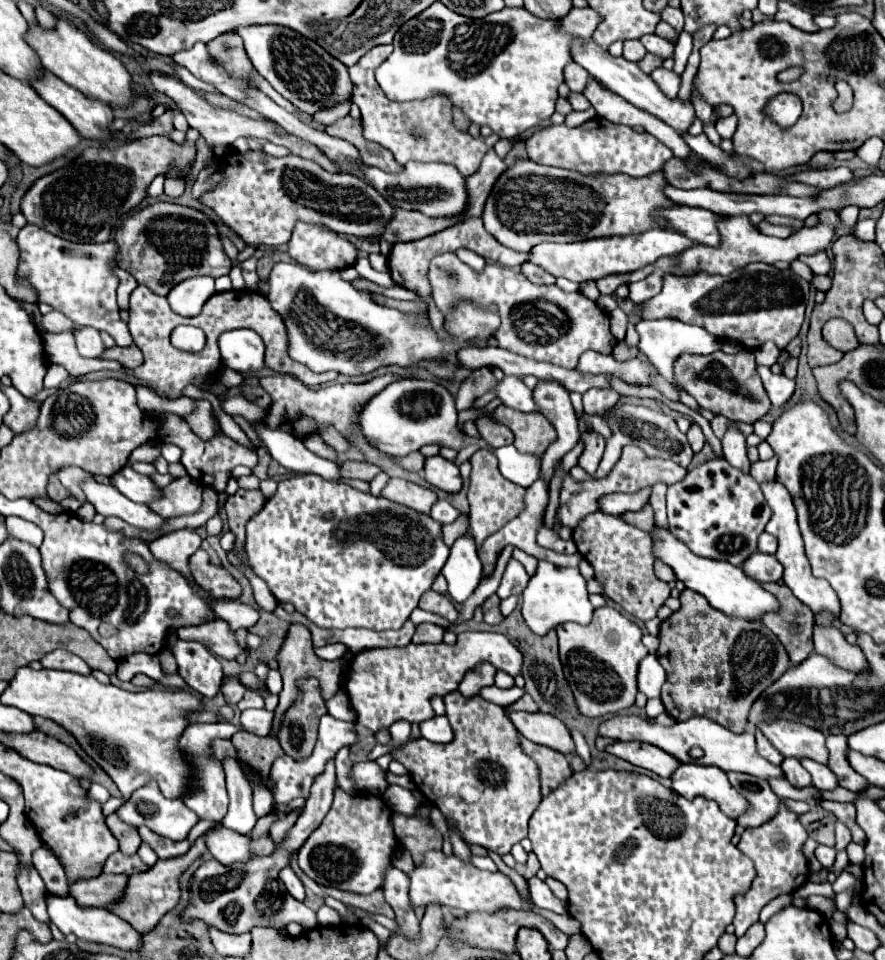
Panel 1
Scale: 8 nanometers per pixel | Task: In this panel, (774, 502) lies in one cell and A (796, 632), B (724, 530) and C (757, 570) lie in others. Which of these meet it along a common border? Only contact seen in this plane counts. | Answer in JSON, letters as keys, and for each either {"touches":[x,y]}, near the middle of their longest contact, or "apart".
{"A":{"touches":[799,598]},"B":{"touches":[767,505]},"C":{"touches":[780,564]}}

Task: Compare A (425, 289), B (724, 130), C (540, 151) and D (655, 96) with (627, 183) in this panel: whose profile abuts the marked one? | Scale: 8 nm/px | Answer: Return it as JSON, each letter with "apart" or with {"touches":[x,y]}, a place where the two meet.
{"A":{"touches":[499,241]},"B":"apart","C":{"touches":[593,172]},"D":"apart"}

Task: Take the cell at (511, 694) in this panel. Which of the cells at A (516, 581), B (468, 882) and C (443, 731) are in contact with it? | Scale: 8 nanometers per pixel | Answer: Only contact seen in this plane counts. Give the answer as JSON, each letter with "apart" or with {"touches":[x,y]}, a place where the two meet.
{"A":"apart","B":"apart","C":"apart"}

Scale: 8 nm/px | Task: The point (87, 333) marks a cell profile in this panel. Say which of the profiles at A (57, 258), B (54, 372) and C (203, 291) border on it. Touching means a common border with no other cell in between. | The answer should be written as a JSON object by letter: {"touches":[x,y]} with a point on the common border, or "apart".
{"A":{"touches":[88,326]},"B":"apart","C":"apart"}

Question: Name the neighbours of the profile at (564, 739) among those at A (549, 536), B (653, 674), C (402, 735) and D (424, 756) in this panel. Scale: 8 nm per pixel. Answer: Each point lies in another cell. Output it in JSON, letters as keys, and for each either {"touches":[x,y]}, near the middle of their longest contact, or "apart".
{"A":"apart","B":"apart","C":"apart","D":{"touches":[513,724]}}

